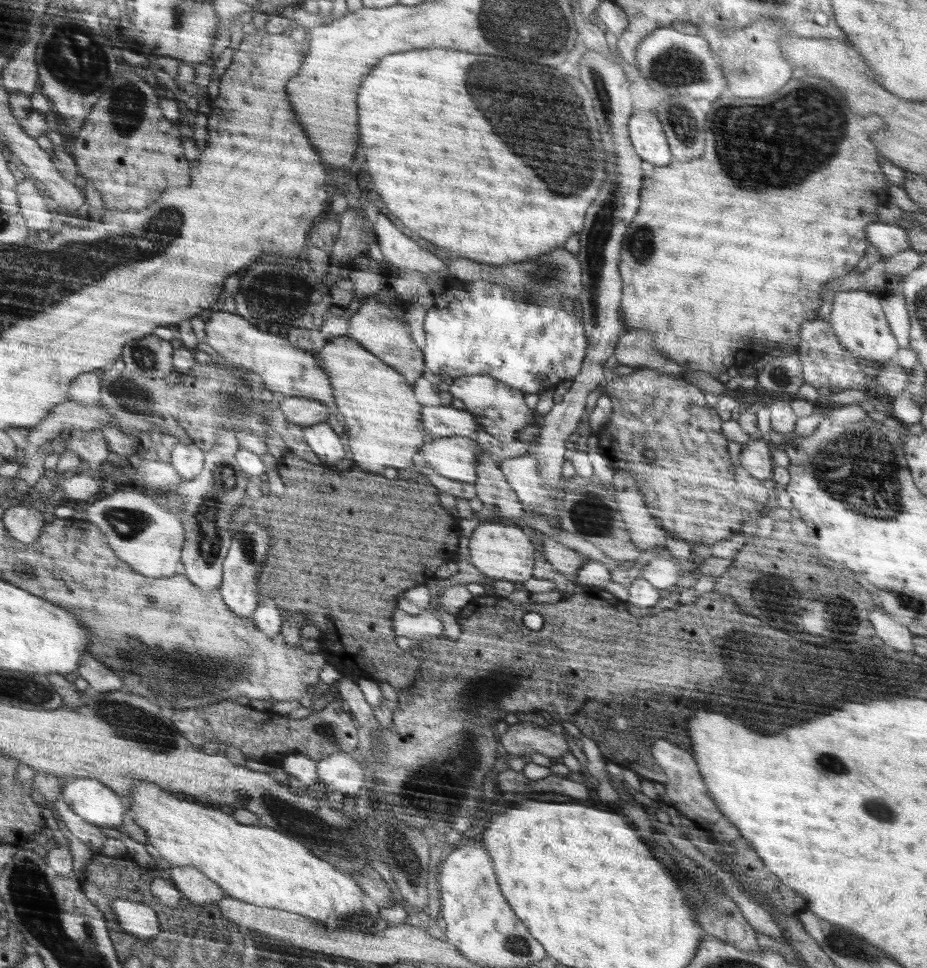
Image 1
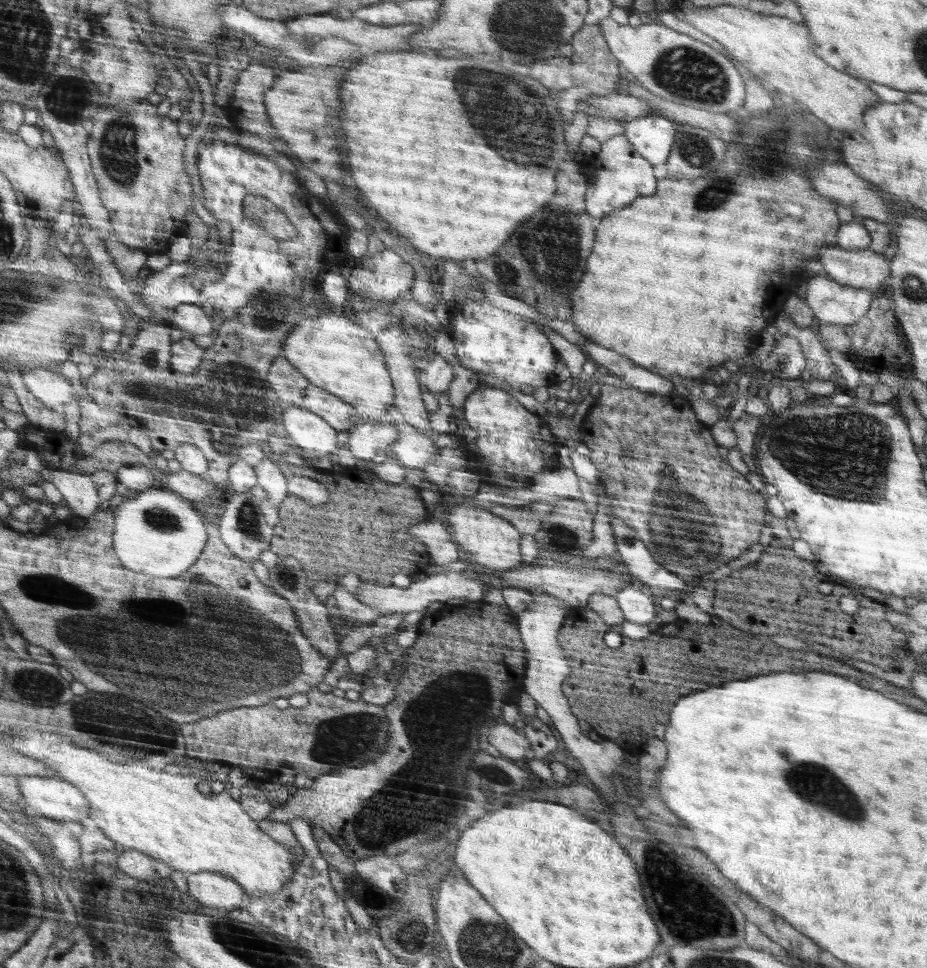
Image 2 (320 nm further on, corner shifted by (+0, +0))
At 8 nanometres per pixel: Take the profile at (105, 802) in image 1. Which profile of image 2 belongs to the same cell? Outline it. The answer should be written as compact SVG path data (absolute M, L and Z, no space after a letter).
M56 776L19 777L23 805L52 820L80 821L89 814L89 802L68 780Z

